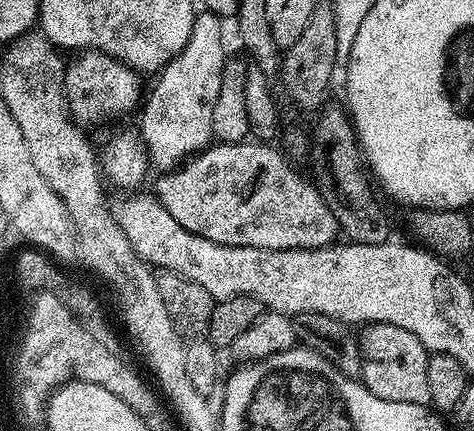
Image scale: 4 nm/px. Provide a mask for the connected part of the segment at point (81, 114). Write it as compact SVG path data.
M84 48L76 55L77 58L70 61L64 67L64 97L66 99L66 109L73 122L81 127L96 126L99 122L104 122L107 118L120 118L123 114L128 114L132 109L135 111L142 102L142 90L140 94L141 75L132 70L124 62L119 62L103 50Z

